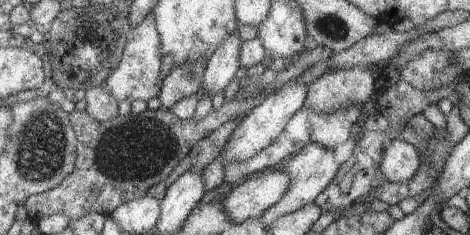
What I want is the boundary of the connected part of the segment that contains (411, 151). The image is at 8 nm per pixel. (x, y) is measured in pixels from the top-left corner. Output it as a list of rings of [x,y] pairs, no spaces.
[[[400,139],[391,140],[383,152],[380,172],[384,180],[407,183],[422,166],[422,157],[415,146]]]

